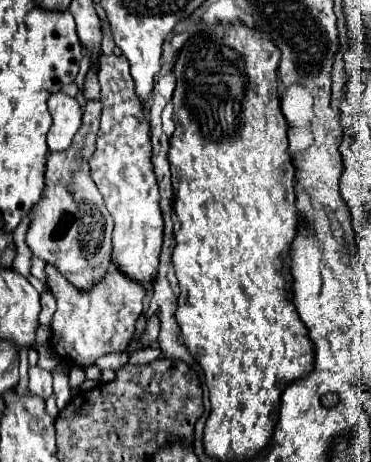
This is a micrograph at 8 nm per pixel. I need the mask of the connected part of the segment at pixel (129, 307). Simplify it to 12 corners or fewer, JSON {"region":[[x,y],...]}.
{"region":[[115,261],[91,291],[45,265],[55,351],[125,351],[147,289]]}

